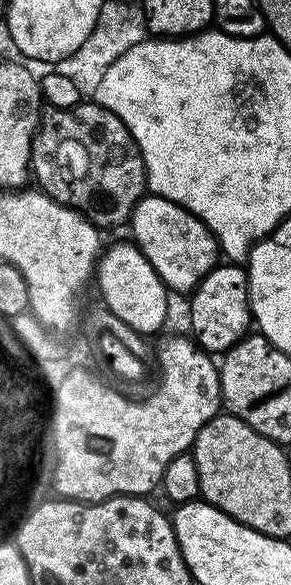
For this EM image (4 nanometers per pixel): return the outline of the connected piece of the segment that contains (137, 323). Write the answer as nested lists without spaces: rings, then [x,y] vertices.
[[[134,243],[115,244],[100,255],[97,261],[97,284],[98,280],[99,292],[103,295],[102,303],[113,314],[117,314],[121,322],[133,326],[133,330],[152,334],[166,322],[169,289]]]

